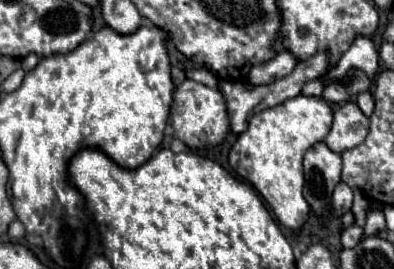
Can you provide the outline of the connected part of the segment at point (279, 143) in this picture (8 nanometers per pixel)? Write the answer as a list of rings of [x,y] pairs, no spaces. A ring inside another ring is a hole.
[[[299,94],[279,106],[267,108],[249,120],[245,132],[229,152],[229,166],[265,198],[277,220],[287,228],[301,228],[309,216],[309,204],[303,198],[303,154],[315,142],[325,140],[333,120],[329,102],[321,96]]]

